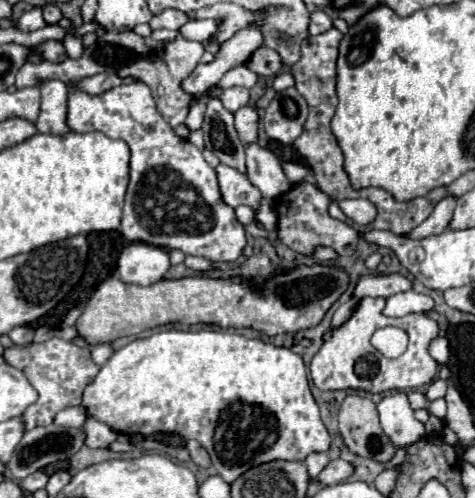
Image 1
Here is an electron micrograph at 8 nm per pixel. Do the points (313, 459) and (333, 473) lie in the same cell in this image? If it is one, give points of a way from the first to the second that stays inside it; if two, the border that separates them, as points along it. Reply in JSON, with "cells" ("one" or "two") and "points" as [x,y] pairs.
{"cells":"two","points":[[313,481],[322,473],[322,470],[324,470],[324,468],[328,466],[328,464],[331,462],[331,459]]}

